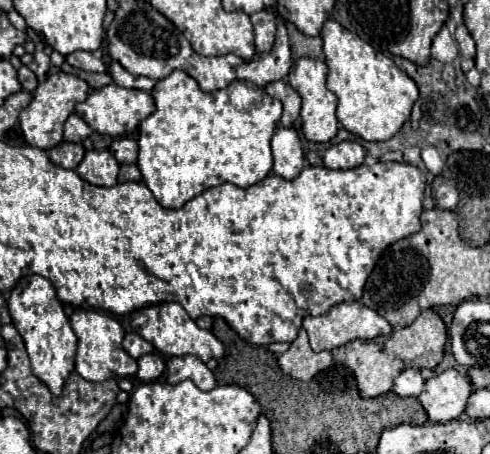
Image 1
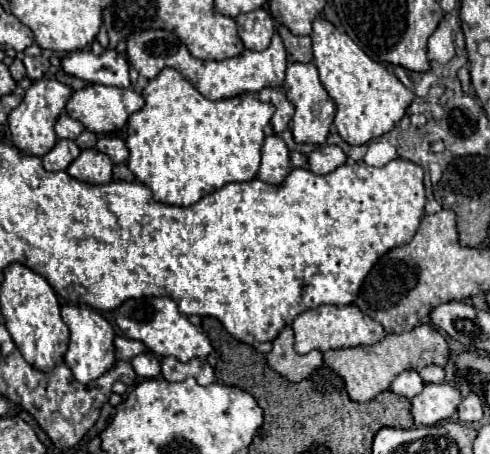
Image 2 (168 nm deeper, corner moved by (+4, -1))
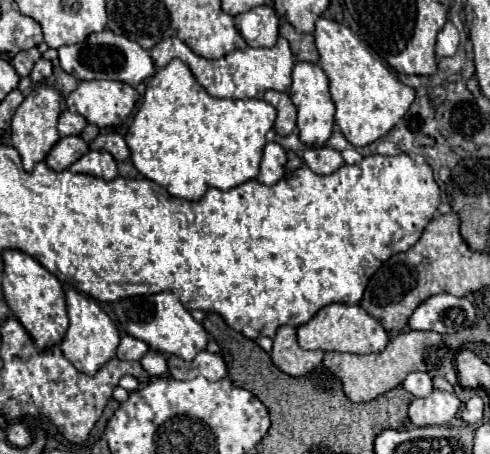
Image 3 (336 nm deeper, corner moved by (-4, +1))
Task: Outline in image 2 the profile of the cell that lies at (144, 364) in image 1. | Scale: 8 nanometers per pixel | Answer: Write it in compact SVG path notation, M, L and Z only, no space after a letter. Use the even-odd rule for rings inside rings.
M144 352L132 360L132 368L140 378L156 378L160 374L160 360L152 352Z

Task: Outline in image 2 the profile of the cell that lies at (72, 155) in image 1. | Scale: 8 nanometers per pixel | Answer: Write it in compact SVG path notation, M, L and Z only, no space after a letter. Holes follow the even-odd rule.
M58 140L56 146L46 156L42 156L42 162L46 170L58 172L58 170L66 170L78 158L78 154L80 148L76 146L74 140Z

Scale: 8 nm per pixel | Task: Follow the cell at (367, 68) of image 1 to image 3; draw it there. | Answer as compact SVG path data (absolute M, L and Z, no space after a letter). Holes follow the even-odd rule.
M328 18L316 20L314 42L320 54L320 68L330 80L330 96L336 106L334 120L340 126L346 140L356 146L368 146L374 140L390 132L390 128L406 114L414 100L410 86L402 84L390 74L388 67L373 50L360 40L350 28Z

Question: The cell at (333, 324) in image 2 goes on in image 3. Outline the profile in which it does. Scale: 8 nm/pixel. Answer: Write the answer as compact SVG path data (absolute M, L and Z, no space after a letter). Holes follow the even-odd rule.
M328 304L324 306L310 322L296 328L298 344L304 350L334 350L334 352L352 352L352 354L370 354L382 352L388 344L388 334L378 320L368 316L360 306L348 304Z

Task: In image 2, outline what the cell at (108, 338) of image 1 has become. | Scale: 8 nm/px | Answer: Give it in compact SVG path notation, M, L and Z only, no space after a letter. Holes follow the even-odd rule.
M62 306L62 320L70 328L70 344L64 354L66 366L72 370L74 378L82 384L94 382L100 374L106 374L116 364L114 356L114 328L112 324L88 306Z

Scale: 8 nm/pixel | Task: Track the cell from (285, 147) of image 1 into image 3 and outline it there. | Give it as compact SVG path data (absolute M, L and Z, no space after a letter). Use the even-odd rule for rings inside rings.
M268 142L262 152L262 162L260 162L260 172L258 172L258 182L272 186L284 176L284 166L286 166L286 152L282 146L276 142Z

